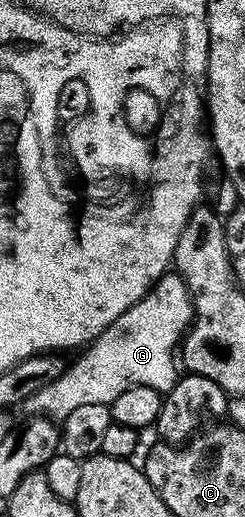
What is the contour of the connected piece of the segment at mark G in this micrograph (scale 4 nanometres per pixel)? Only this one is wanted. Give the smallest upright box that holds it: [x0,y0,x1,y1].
[20,272,193,422]

